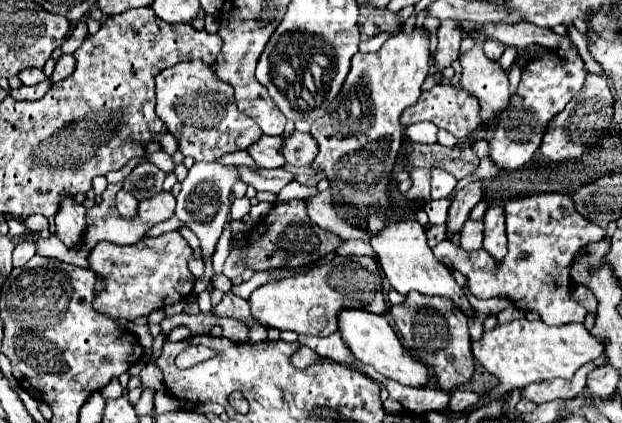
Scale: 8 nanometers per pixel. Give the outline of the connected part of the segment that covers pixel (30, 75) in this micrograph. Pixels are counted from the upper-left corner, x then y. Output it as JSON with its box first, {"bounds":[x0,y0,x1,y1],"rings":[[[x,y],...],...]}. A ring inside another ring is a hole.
{"bounds":[19,68,47,86],"rings":[[[27,68],[27,70],[23,70],[23,72],[19,74],[19,80],[21,80],[25,86],[35,86],[35,84],[39,84],[39,82],[45,82],[47,76],[45,76],[45,72],[39,70],[39,68]]]}

